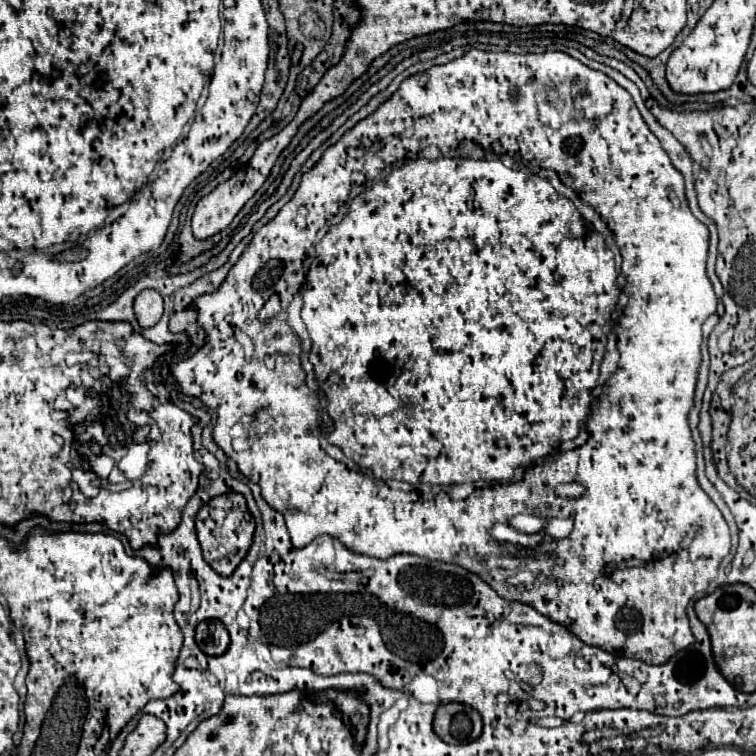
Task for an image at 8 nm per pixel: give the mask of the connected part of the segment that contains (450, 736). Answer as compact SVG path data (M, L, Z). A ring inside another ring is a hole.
M461 702L439 704L433 718L435 734L447 744L473 742L479 738L481 728L483 728L483 720L479 712Z

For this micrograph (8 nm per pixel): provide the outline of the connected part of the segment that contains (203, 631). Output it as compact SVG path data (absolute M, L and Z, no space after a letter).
M203 620L195 634L197 646L209 656L221 656L229 648L229 632L219 620Z

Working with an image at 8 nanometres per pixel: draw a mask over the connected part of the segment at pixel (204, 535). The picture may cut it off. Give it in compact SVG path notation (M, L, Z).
M235 492L211 498L197 512L195 524L197 524L197 536L199 536L199 542L201 542L203 558L207 560L207 564L217 574L231 576L233 570L239 566L239 562L245 558L245 554L251 546L253 532L255 532L255 520L247 510L245 498L241 494L235 494Z

